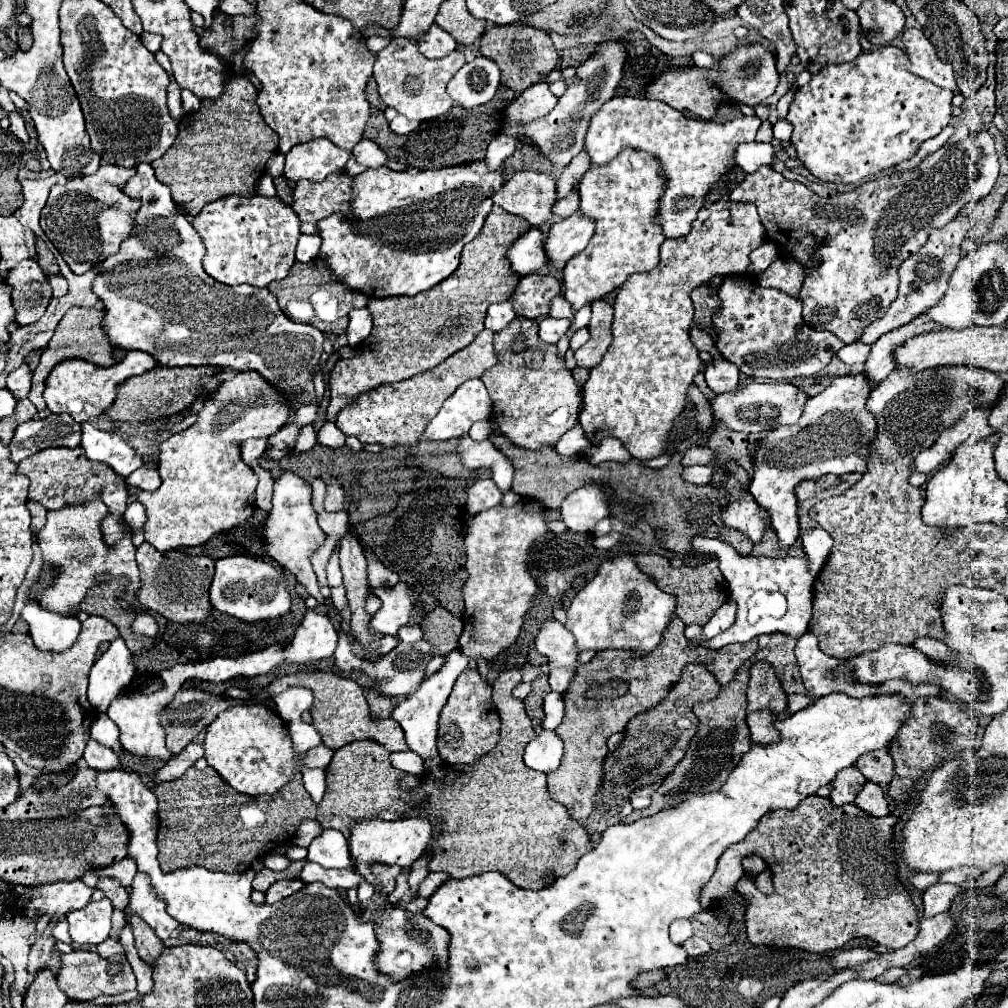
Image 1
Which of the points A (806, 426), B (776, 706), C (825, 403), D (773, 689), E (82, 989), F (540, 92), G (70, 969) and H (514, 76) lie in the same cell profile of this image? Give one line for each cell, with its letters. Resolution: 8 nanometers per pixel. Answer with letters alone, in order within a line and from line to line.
A C
B D
E G
F
H

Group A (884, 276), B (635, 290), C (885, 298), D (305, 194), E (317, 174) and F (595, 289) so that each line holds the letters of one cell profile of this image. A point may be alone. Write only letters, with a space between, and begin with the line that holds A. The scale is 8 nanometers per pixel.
A C
B
D
E
F

